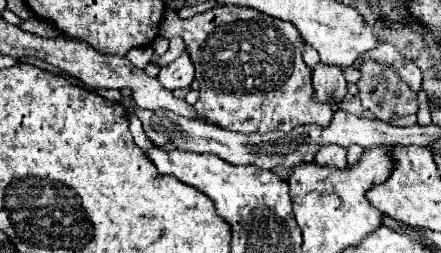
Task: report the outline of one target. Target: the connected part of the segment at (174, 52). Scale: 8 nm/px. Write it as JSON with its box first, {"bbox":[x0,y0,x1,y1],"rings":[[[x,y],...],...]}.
{"bbox":[155,37,185,67],"rings":[[[175,37],[175,39],[171,39],[171,47],[167,49],[167,53],[161,55],[161,57],[155,61],[155,65],[159,65],[159,67],[169,65],[169,63],[171,63],[173,59],[177,59],[183,51],[185,51],[185,43],[183,43],[183,39],[181,39],[181,37]]]}

